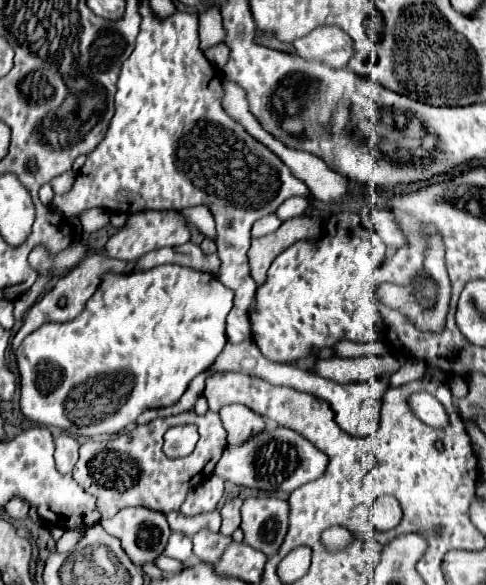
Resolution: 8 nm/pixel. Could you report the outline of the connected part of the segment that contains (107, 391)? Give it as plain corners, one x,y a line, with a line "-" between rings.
163,264
131,274
107,272
85,310
75,320
43,324
17,348
21,412
31,422
57,426
73,436
93,438
115,434
125,426
135,424
141,412
175,404
187,390
189,382
213,364
227,342
225,318
231,308
231,288
221,284
217,276
209,272
197,272
177,264

